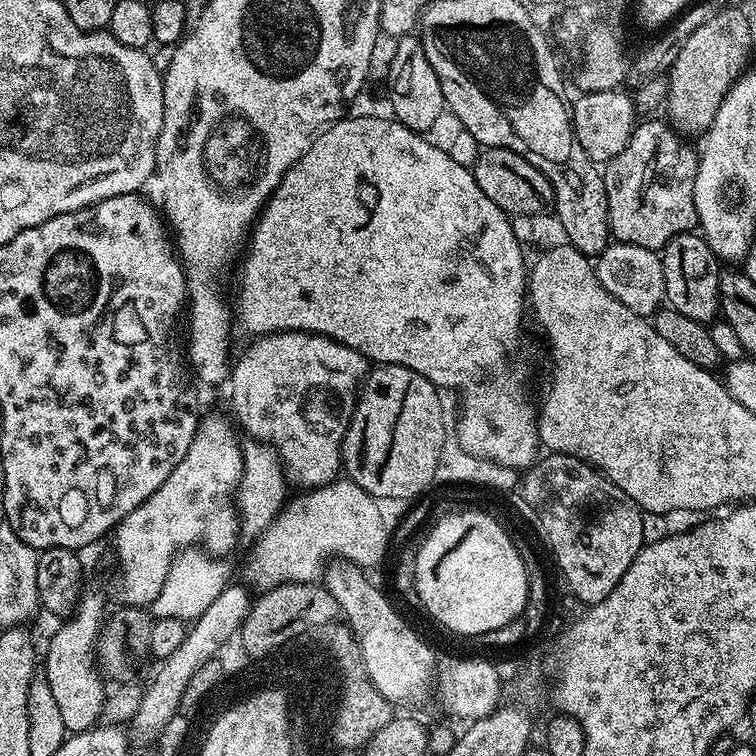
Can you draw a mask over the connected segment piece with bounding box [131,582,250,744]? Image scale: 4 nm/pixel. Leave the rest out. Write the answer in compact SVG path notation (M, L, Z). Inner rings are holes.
M236 582L231 583L227 588L206 606L203 614L191 621L186 638L174 654L163 657L159 661L160 669L152 676L152 681L147 681L144 693L142 694L142 706L138 706L138 714L131 720L133 739L141 740L148 744L152 739L160 738L164 727L179 710L179 702L186 686L190 684L191 678L197 674L199 668L206 662L210 662L219 653L219 650L229 639L235 637L241 631L241 625L248 617L250 599L244 589L239 588Z

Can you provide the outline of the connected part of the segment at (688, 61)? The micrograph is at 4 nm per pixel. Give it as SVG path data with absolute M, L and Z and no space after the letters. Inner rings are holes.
M723 8L714 14L714 18L710 18L710 22L702 22L702 26L686 38L682 50L678 50L678 58L670 67L672 76L667 77L666 113L672 127L681 133L707 132L714 122L714 114L718 114L718 106L722 106L736 79L744 75L749 67L752 28L742 13L740 8Z

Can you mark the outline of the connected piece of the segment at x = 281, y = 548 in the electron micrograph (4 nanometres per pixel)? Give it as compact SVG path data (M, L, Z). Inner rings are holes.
M338 478L330 484L319 485L307 492L310 493L296 497L293 495L287 499L279 515L272 520L263 535L255 539L248 562L250 579L268 577L269 587L280 584L319 583L326 572L325 562L329 559L328 554L334 554L333 556L366 570L372 569L372 566L383 560L392 536L385 533L384 520L387 515L375 496L347 478Z

